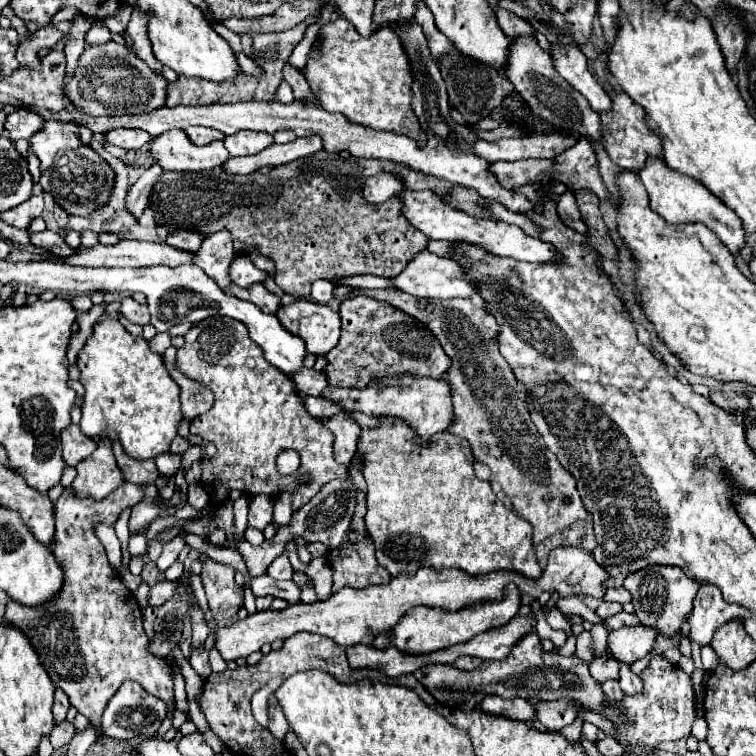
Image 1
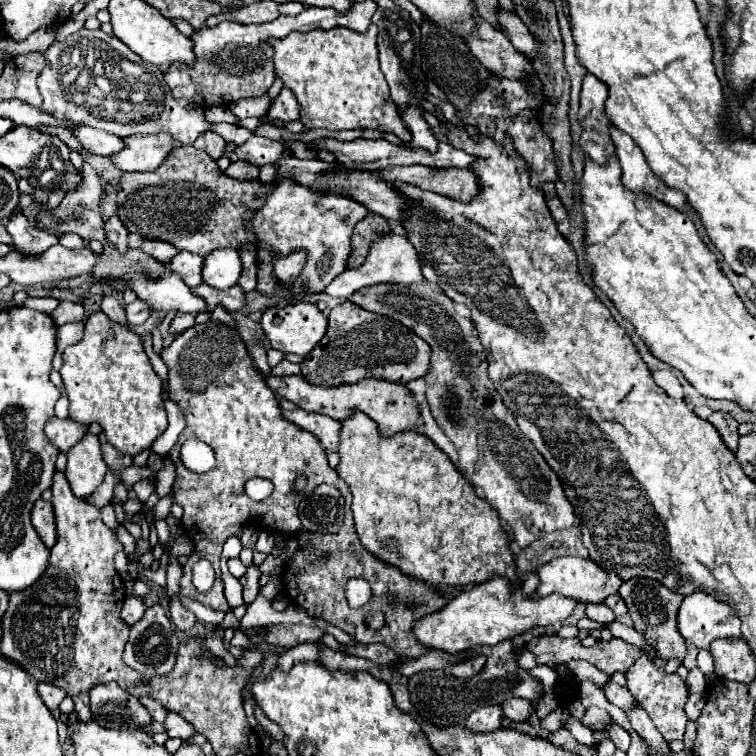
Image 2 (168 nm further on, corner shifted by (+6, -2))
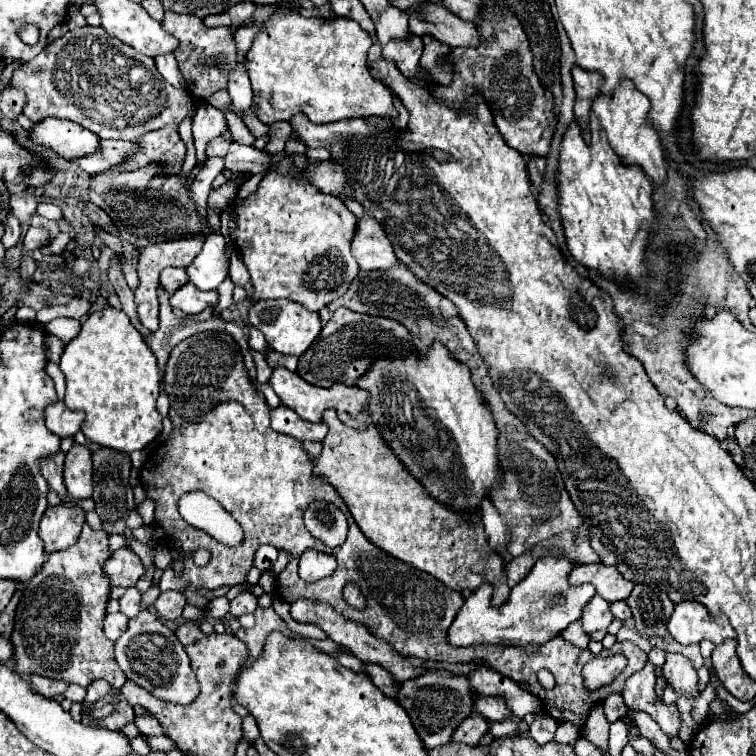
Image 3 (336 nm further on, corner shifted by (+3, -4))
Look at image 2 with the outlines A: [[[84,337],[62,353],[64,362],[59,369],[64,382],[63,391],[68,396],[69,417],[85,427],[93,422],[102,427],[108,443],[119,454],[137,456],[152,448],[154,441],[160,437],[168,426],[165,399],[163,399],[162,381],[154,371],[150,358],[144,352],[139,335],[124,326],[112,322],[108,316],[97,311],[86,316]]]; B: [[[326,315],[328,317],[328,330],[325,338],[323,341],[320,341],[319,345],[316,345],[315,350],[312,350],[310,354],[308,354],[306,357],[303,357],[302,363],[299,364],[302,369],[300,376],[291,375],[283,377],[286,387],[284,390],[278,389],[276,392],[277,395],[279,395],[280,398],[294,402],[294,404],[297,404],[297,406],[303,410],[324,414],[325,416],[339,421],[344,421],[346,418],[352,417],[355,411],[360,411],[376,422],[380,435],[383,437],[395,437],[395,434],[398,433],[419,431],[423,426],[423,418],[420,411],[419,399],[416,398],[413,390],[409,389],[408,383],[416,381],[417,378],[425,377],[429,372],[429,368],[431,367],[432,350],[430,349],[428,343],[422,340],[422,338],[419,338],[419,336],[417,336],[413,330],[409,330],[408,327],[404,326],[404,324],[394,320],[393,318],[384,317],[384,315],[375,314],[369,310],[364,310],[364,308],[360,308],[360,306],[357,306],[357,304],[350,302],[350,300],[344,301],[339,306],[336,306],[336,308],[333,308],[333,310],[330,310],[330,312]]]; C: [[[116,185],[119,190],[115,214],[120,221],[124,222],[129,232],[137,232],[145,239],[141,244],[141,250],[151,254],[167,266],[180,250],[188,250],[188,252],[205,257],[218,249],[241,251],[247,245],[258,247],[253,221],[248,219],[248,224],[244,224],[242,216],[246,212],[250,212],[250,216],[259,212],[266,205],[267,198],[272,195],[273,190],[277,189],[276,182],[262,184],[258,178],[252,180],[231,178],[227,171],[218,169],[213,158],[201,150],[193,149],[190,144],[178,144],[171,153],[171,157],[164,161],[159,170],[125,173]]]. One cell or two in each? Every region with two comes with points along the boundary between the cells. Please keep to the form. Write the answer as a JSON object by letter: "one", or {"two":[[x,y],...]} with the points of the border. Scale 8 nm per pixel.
{"A":"one","B":{"two":[[300,375],[314,385],[325,387],[354,383],[362,377],[369,376],[407,385]]},"C":{"two":[[145,239],[168,241],[179,250]]}}

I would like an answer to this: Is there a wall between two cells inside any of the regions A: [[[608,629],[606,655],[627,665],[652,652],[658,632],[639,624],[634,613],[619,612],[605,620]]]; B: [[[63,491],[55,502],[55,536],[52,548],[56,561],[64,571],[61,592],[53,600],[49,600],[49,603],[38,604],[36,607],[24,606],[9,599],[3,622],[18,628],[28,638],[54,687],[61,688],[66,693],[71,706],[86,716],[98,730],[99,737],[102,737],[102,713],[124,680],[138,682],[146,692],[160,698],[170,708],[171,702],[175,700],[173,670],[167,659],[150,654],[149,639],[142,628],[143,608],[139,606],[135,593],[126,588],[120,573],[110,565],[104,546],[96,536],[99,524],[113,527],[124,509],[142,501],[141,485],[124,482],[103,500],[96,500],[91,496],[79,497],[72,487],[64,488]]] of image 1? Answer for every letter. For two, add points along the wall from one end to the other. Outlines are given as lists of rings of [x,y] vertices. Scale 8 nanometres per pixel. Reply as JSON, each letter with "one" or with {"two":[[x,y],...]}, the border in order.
{"A":{"two":[[639,625],[624,625],[609,631]]},"B":"one"}

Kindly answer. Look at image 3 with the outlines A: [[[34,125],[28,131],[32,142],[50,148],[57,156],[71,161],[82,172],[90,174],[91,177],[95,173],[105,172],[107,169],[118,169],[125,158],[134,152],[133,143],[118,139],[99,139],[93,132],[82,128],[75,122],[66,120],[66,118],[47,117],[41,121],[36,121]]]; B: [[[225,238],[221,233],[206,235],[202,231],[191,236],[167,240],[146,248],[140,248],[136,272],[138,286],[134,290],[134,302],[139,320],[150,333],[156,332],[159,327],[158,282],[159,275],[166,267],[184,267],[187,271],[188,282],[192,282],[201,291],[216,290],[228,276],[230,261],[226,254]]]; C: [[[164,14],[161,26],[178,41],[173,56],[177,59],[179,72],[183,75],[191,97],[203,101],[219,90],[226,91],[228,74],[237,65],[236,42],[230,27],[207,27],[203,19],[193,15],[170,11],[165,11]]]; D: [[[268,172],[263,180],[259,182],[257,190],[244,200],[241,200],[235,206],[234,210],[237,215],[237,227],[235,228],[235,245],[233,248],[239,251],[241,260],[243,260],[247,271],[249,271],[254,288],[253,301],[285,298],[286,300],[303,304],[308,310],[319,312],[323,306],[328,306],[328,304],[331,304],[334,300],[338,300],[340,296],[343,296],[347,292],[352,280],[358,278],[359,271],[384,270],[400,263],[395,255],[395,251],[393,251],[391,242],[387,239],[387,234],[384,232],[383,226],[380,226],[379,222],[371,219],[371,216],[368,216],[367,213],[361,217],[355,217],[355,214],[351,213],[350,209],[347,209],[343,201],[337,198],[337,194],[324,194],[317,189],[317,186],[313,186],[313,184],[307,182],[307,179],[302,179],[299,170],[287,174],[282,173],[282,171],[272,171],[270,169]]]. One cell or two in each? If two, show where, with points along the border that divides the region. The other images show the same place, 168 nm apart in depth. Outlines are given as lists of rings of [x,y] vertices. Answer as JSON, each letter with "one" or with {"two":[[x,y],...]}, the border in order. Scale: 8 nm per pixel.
{"A":{"two":[[100,139],[98,147],[90,154],[69,160]]},"B":{"two":[[206,235],[201,251],[185,268]]},"C":"one","D":{"two":[[356,217],[354,234],[351,237],[349,250],[356,259],[360,270]]}}

